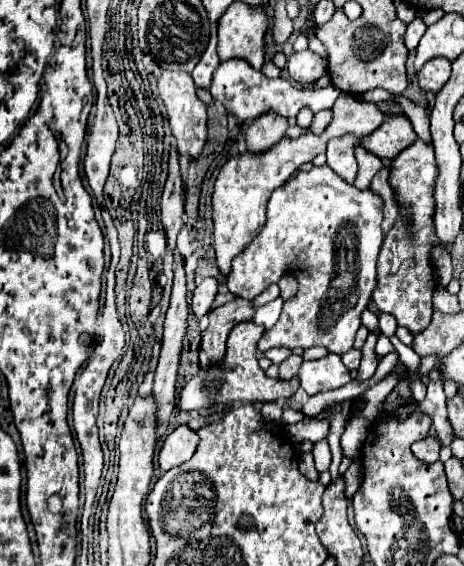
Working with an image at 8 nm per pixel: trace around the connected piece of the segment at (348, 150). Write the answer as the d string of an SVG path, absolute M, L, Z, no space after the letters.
M340 137L340 139L332 139L328 143L328 167L338 173L346 183L354 183L356 173L358 173L358 165L354 159L354 145L358 145L358 137Z

